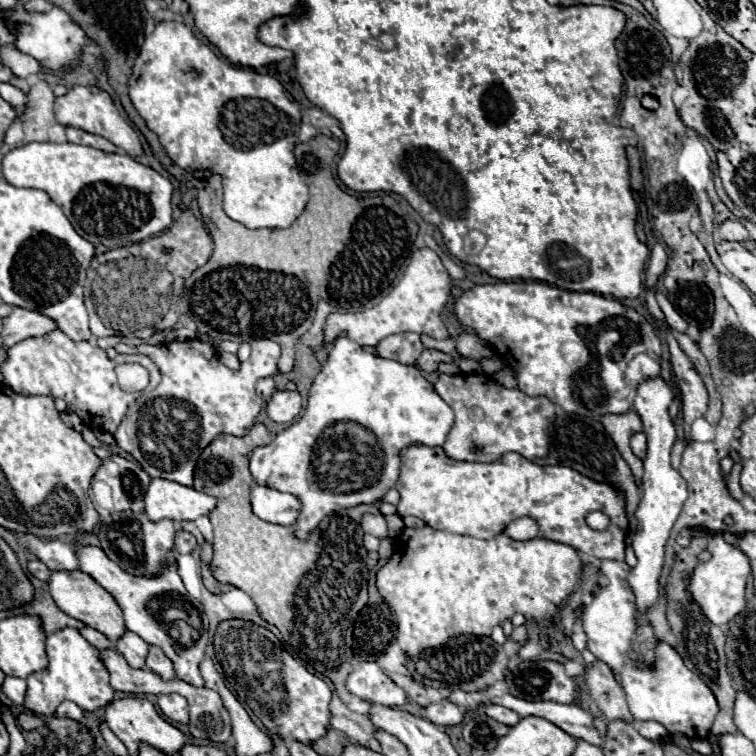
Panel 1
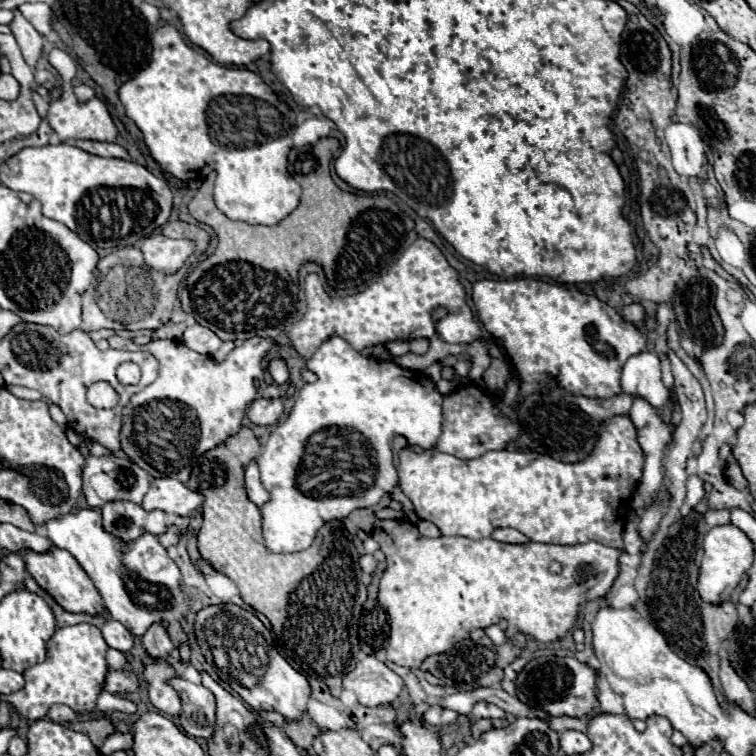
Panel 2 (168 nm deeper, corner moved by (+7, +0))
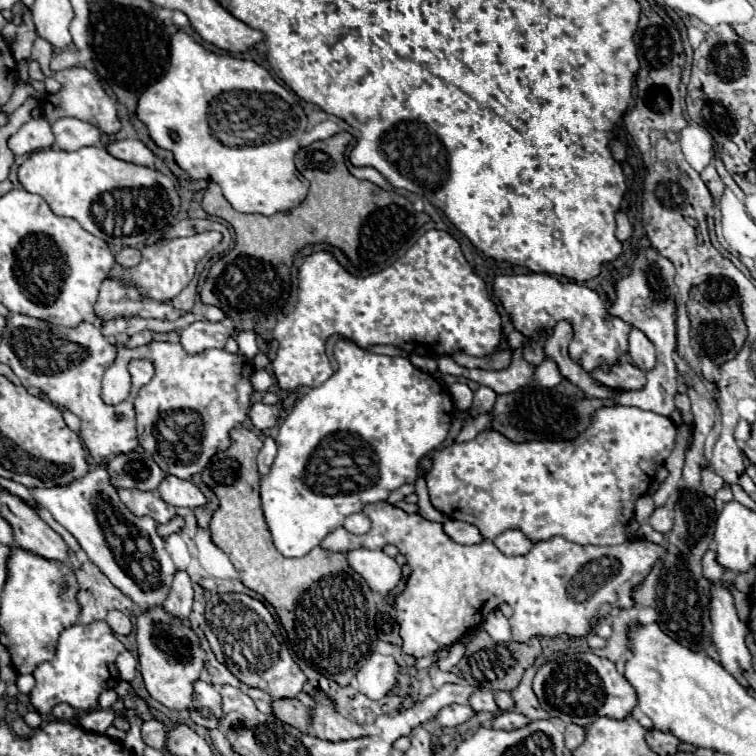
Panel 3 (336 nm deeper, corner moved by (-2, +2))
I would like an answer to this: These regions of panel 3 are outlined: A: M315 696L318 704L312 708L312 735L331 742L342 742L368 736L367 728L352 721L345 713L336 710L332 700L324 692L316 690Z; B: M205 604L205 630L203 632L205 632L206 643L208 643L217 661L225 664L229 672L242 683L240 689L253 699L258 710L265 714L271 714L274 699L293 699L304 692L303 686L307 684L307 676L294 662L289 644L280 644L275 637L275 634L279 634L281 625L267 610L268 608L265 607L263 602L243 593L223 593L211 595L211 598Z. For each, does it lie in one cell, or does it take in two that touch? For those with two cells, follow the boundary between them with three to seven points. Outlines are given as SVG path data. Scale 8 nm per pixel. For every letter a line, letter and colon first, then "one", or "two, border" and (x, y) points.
A: one
B: two, border (242, 685), (245, 684), (249, 687), (262, 689), (273, 699)

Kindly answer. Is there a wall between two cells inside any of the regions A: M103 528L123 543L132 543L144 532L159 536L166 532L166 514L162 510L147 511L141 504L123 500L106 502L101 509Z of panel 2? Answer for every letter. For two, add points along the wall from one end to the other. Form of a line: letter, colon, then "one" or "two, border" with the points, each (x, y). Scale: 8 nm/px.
A: one

